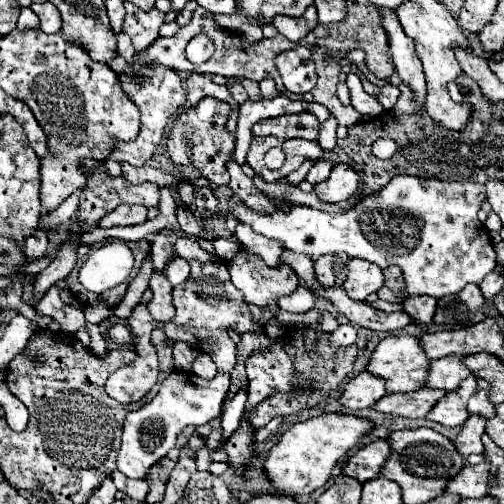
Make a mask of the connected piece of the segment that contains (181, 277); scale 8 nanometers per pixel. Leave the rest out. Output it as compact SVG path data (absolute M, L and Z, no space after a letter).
M174 256L174 258L168 262L168 266L164 268L164 274L166 274L166 278L176 286L182 284L182 282L188 278L188 274L190 274L190 266L188 266L188 262L186 262L184 258Z

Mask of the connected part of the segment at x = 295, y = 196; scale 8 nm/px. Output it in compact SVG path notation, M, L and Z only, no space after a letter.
M256 176L254 184L256 184L258 190L262 190L268 196L272 196L276 202L288 200L290 204L306 204L306 206L312 206L312 208L320 208L324 212L344 212L344 210L352 208L352 202L360 200L358 196L352 196L352 200L346 200L346 202L340 202L340 204L324 204L314 192L312 194L300 192L298 186L290 186L286 180L280 180L276 184L268 184L268 182L264 182L264 180L260 180Z

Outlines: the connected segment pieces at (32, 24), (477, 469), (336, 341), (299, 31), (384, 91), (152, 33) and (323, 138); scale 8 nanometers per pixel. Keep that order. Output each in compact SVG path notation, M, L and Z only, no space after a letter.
M22 8L16 28L18 28L18 30L30 30L30 28L38 28L38 26L40 26L38 16L36 16L30 8Z
M488 462L478 466L464 464L464 470L460 470L452 482L448 482L446 492L460 498L484 498L488 494L488 468Z
M342 324L330 336L332 336L332 344L330 344L332 348L346 348L356 342L356 328L352 324Z
M314 6L306 8L304 16L300 16L300 18L276 16L272 24L278 28L278 32L280 32L282 36L286 36L286 38L288 38L288 40L292 40L292 42L298 42L298 40L302 40L308 32L312 32L312 30L314 30L314 26L318 24L316 8L314 8Z
M386 84L386 86L378 88L378 96L376 96L376 100L378 100L386 110L390 110L390 108L396 104L398 96L400 96L400 90L398 90L396 86L392 86L392 84Z
M128 2L126 4L126 18L122 24L122 32L128 34L132 38L132 46L136 50L136 54L144 52L144 48L152 46L152 40L158 38L160 26L164 24L164 14L154 10L140 10Z
M330 116L326 122L320 124L320 136L318 136L318 142L324 150L334 150L336 146L336 118Z

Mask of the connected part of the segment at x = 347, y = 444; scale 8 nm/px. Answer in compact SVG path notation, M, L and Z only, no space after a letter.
M320 414L286 430L268 452L262 468L268 474L268 480L272 482L272 488L278 496L296 498L302 494L310 494L326 484L338 460L344 458L348 450L352 450L360 442L360 438L370 432L370 428L372 424L364 418L348 414Z

